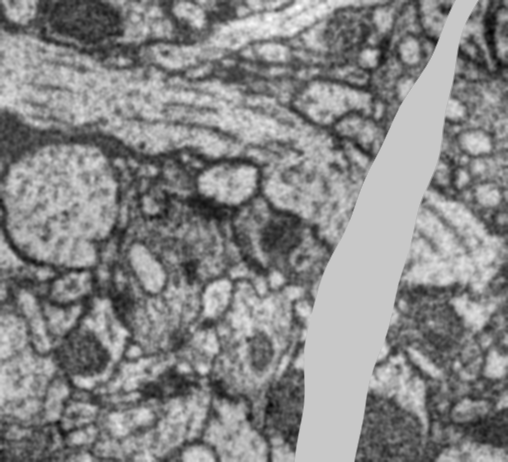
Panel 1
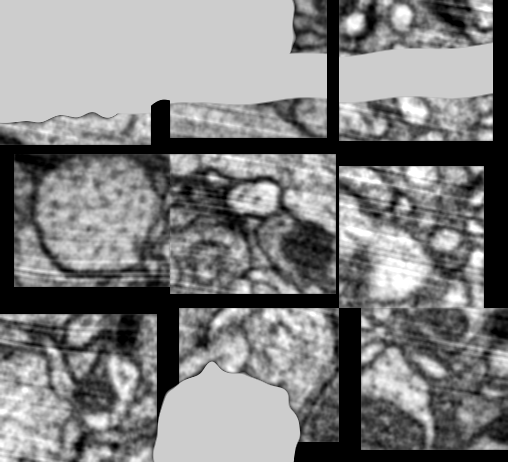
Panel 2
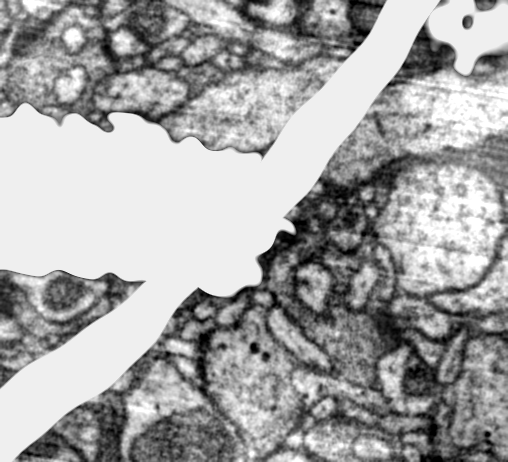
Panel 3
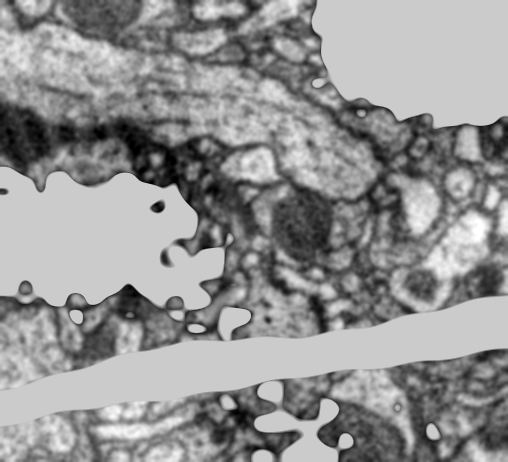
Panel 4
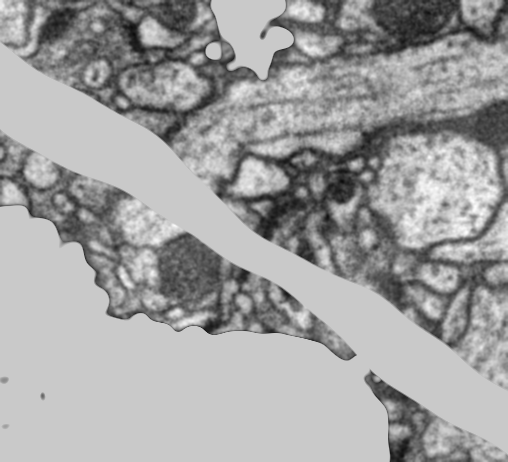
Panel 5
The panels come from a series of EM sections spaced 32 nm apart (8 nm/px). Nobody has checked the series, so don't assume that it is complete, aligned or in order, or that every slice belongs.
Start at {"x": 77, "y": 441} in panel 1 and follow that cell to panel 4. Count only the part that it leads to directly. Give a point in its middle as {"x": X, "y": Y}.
{"x": 120, "y": 458}

